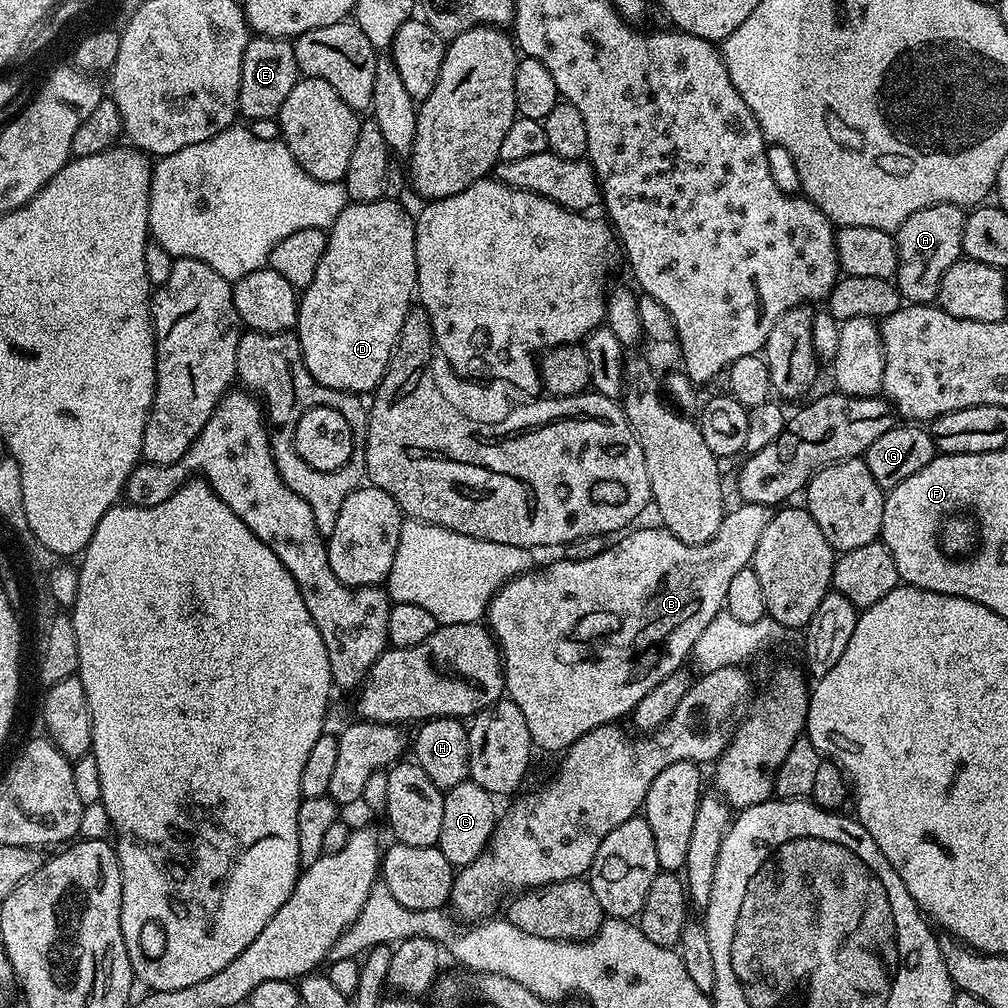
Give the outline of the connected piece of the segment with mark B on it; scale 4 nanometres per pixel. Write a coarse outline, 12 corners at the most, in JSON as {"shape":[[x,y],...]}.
{"shape":[[772,520],[640,528],[503,584],[486,624],[533,745],[623,721]]}

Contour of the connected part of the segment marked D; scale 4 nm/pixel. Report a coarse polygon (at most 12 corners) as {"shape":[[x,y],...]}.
{"shape":[[349,202],[296,310],[306,370],[375,393],[413,307],[416,222]]}

